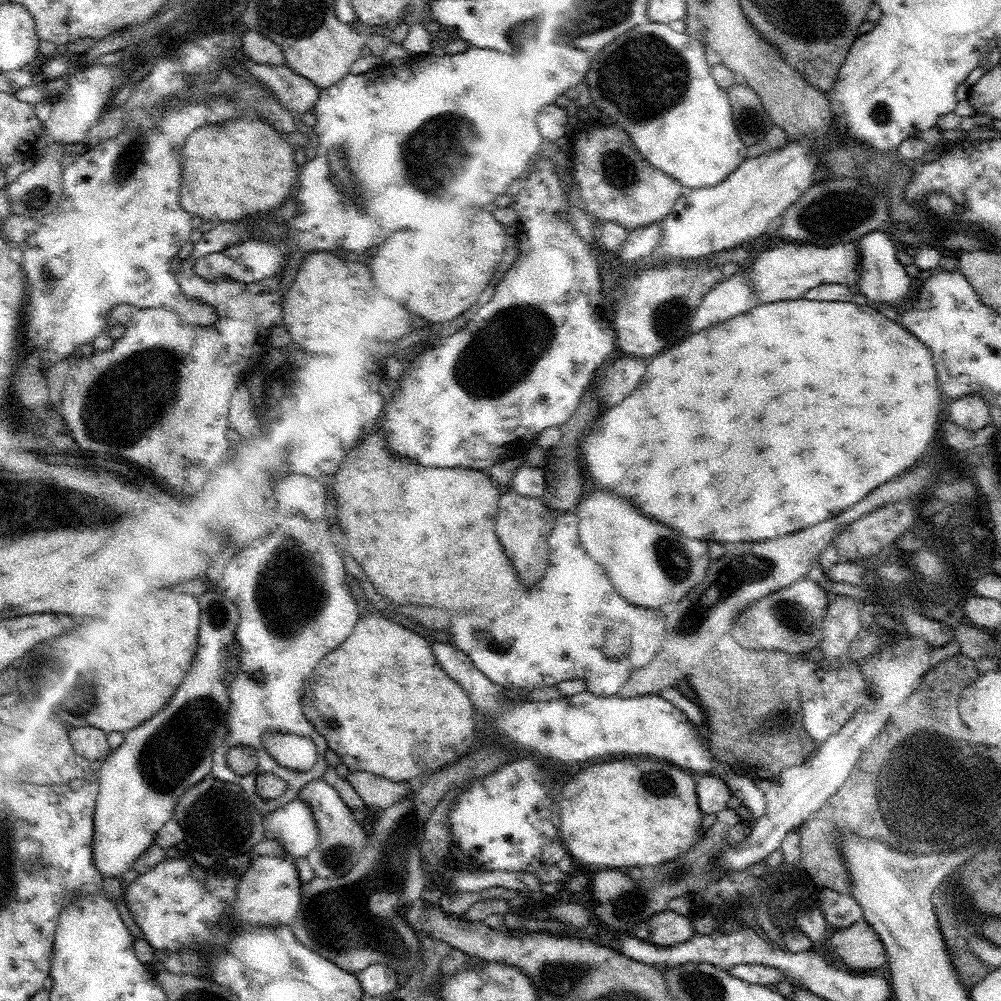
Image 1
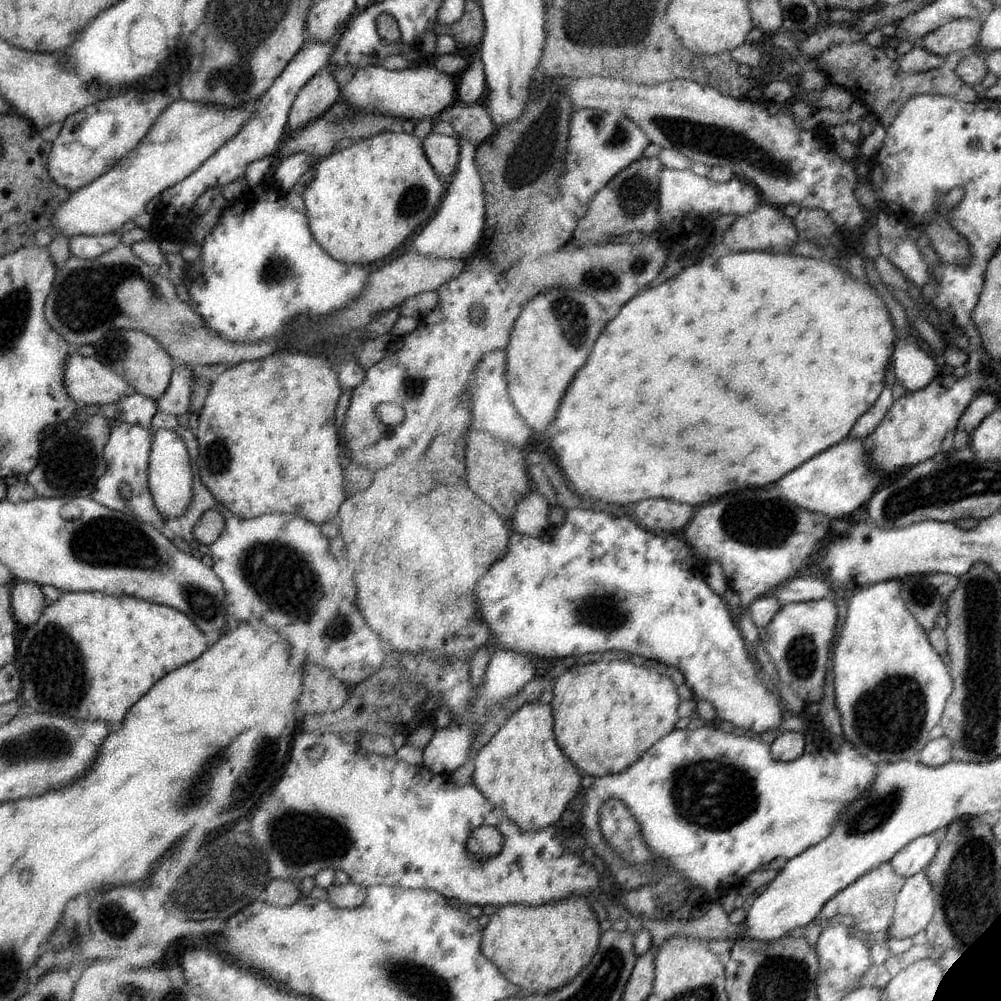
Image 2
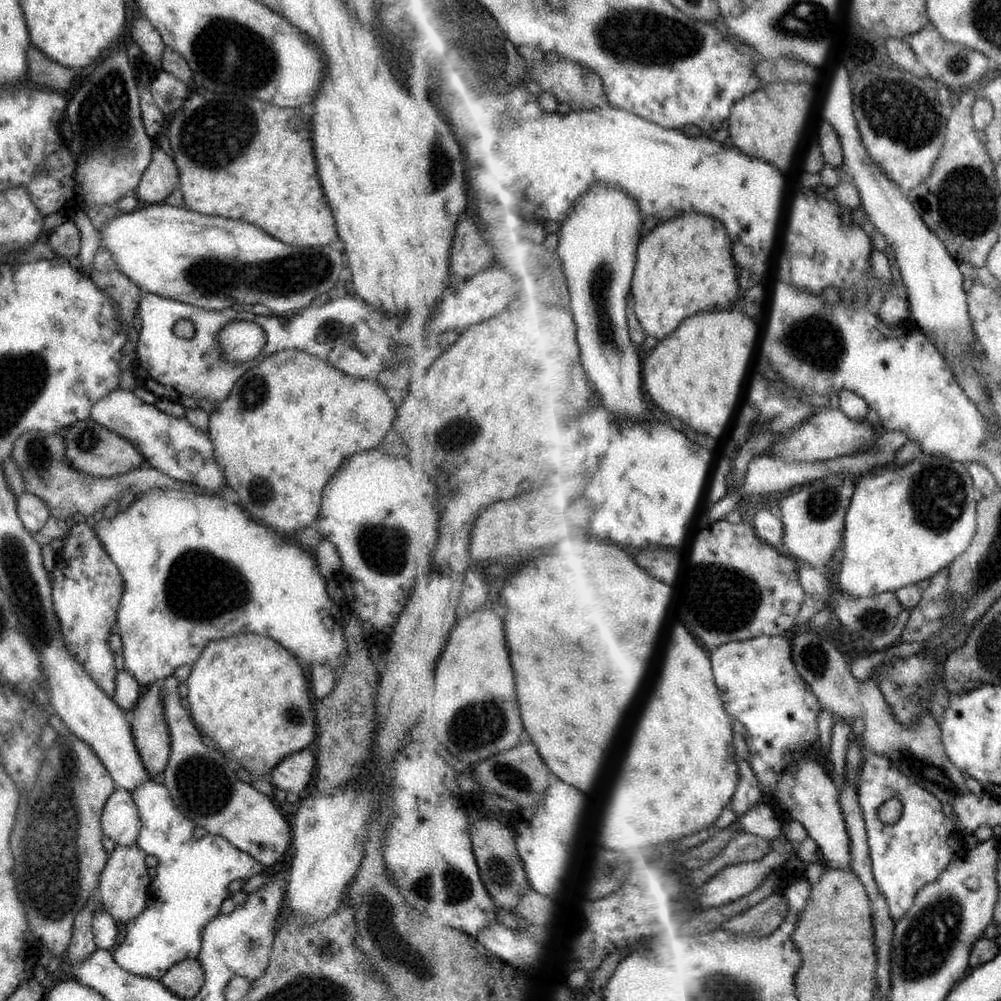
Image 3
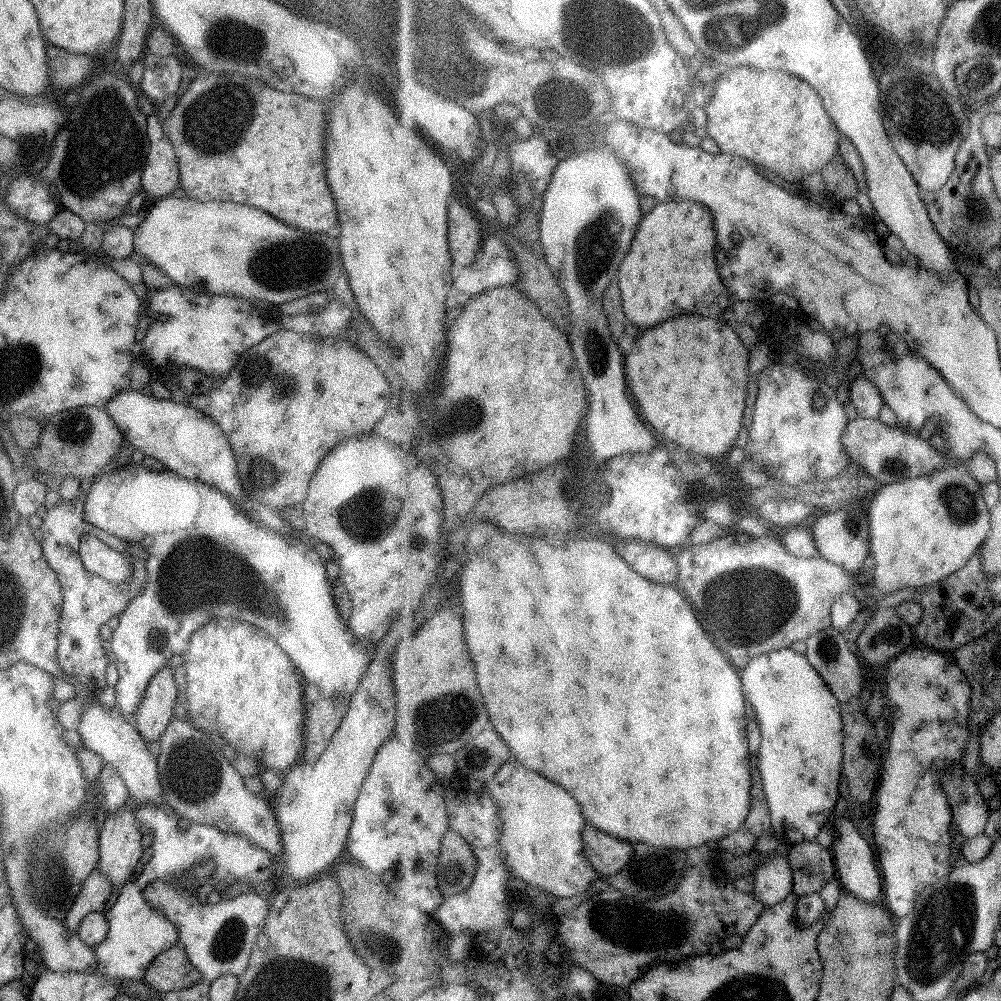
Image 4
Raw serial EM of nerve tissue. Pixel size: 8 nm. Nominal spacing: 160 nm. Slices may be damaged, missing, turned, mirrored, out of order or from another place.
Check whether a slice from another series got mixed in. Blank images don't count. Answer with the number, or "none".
none

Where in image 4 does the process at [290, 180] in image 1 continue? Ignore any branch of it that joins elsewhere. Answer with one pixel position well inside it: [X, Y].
[775, 120]

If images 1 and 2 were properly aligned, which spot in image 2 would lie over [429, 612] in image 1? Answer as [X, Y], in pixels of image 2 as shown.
[361, 465]

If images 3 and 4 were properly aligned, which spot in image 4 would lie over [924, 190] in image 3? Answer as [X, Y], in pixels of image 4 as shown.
[943, 202]

